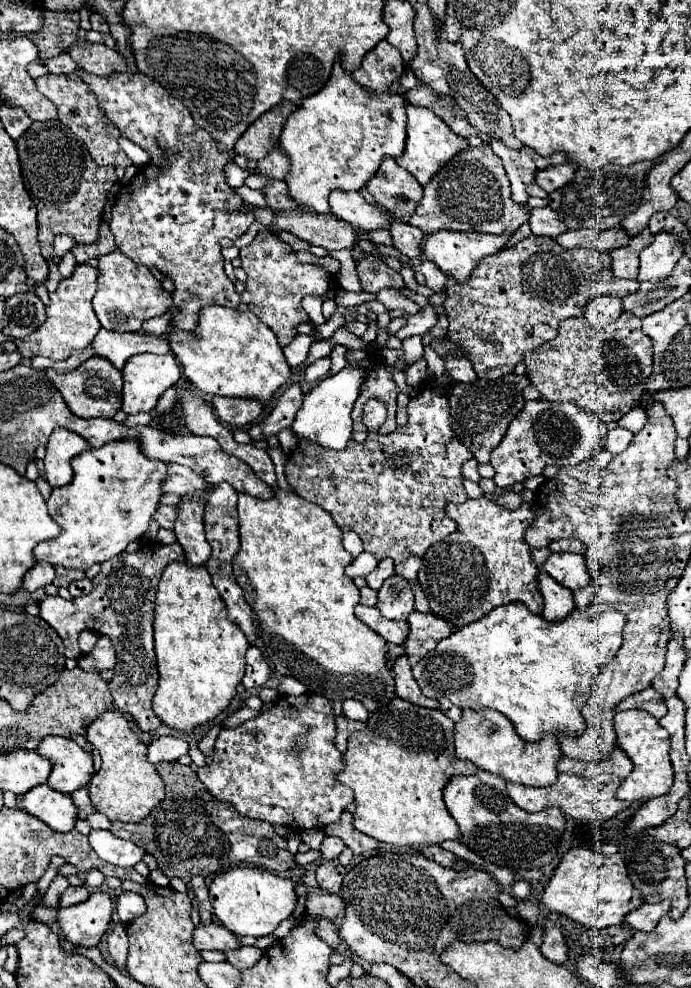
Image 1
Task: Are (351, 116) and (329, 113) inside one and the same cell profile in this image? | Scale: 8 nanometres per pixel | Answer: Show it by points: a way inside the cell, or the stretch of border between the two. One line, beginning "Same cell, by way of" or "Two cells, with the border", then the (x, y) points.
Same cell, by way of (340, 113)

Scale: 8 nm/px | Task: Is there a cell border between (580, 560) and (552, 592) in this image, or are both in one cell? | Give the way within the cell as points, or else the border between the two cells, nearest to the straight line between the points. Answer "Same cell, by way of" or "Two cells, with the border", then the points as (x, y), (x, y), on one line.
Two cells, with the border (540, 569), (546, 571), (560, 585), (564, 585), (565, 588), (573, 592)

